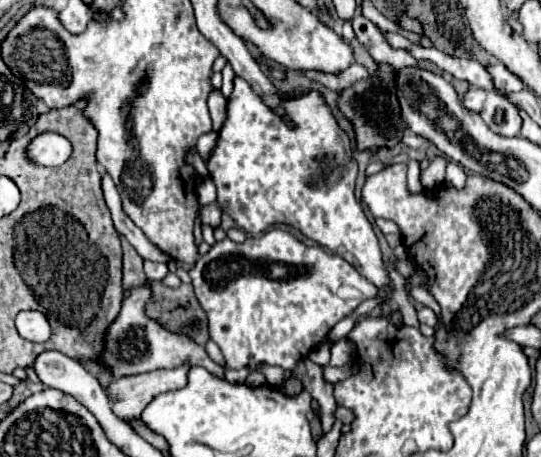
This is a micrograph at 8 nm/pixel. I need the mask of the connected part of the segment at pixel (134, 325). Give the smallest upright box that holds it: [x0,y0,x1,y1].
[99,287,225,379]

